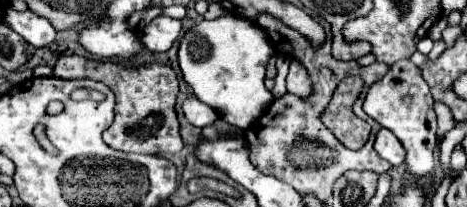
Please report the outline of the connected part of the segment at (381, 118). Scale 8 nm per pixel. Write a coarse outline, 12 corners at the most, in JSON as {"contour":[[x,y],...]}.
{"contour":[[411,59],[369,87],[363,111],[405,147],[407,171],[435,171],[433,97]]}

